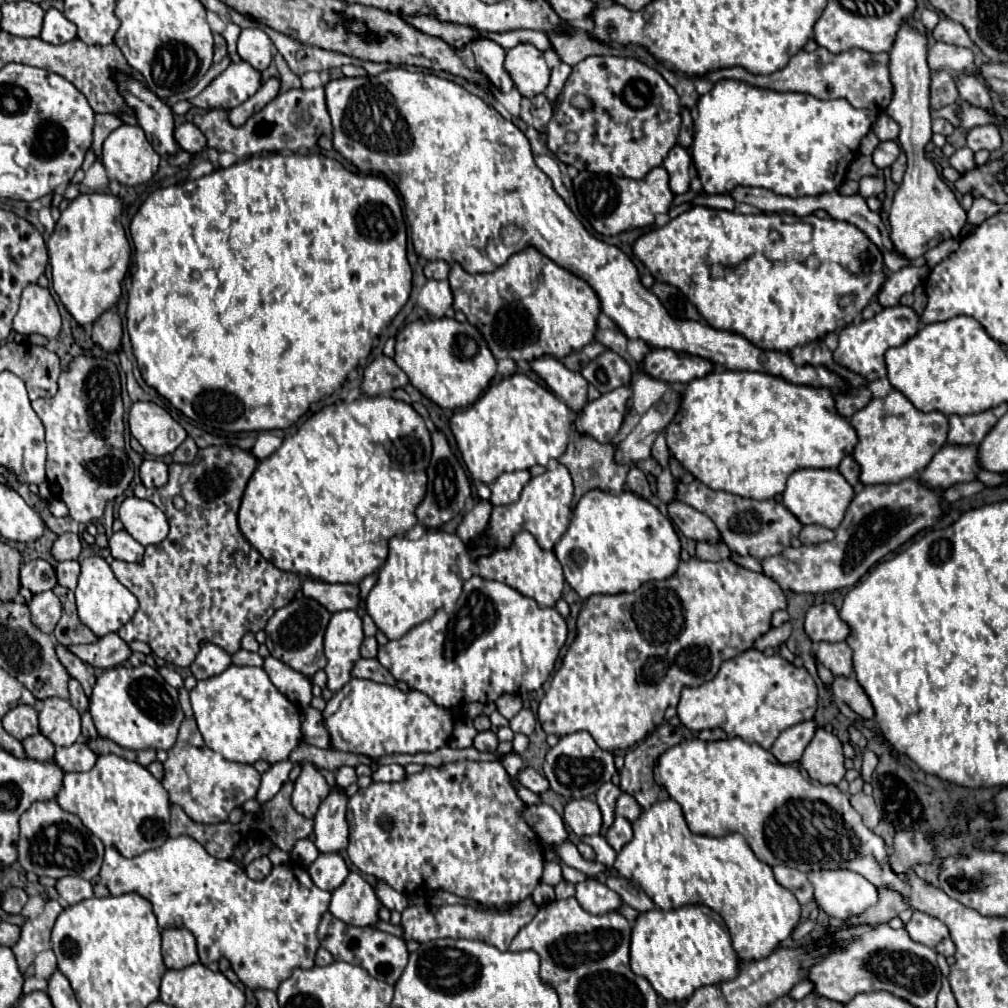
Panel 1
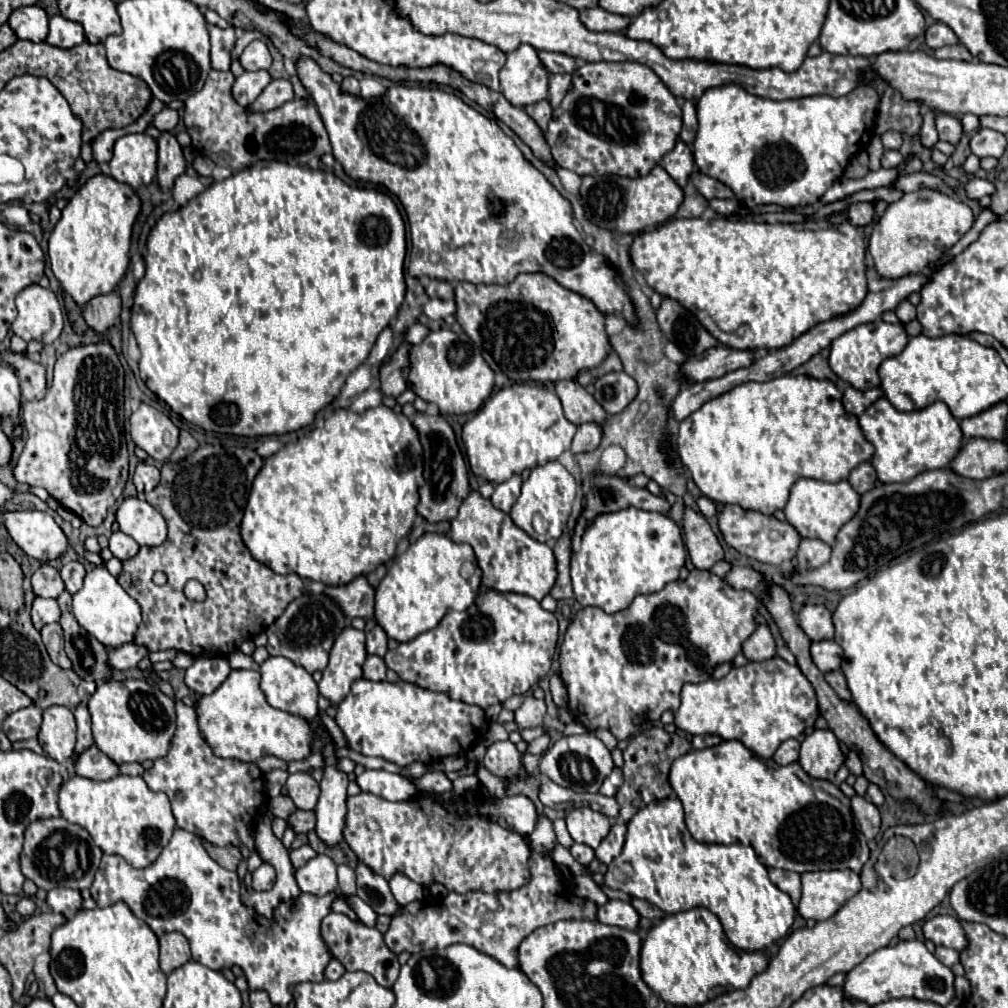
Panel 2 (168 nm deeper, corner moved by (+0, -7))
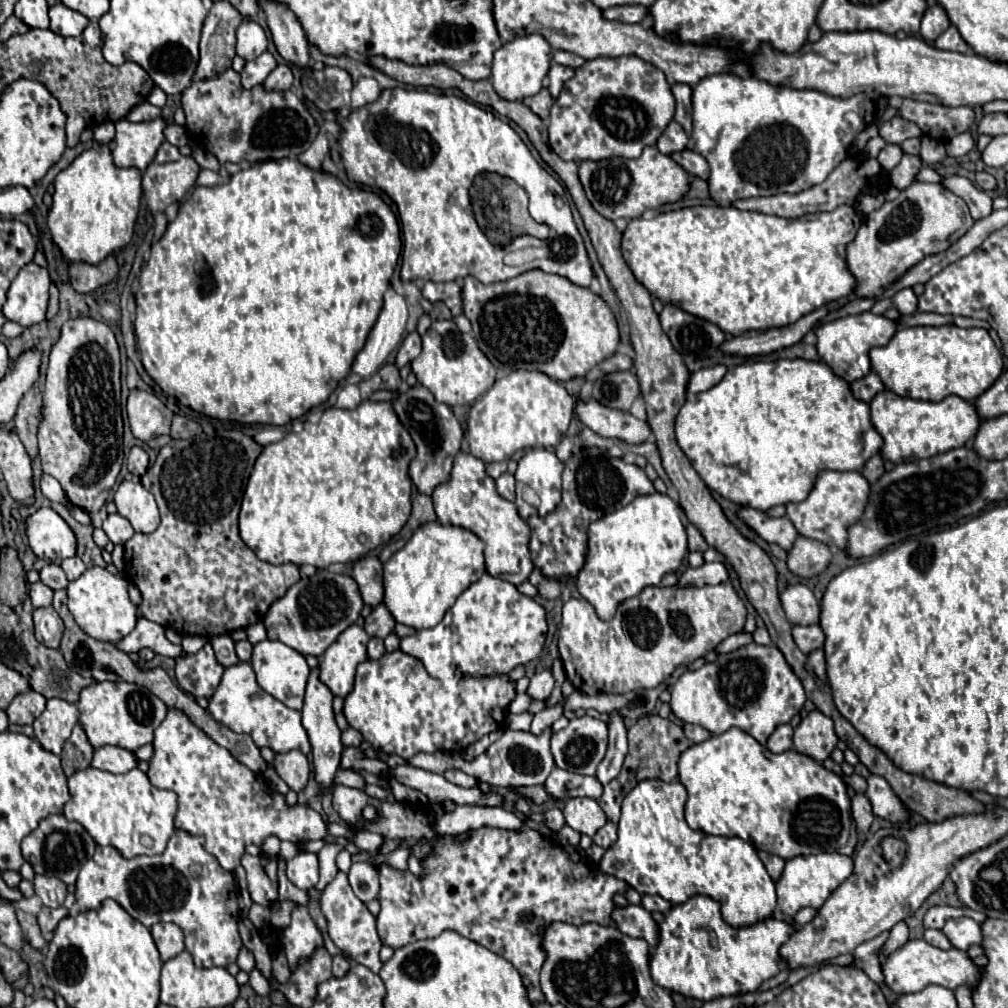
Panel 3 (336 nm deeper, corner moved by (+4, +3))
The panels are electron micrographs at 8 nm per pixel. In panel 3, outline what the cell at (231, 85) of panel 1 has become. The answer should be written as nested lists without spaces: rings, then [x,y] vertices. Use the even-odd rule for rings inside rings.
[[[270,52],[260,54],[258,58],[246,62],[244,70],[242,70],[242,86],[244,88],[254,88],[258,84],[262,84],[266,80],[266,76],[276,68],[276,60]]]

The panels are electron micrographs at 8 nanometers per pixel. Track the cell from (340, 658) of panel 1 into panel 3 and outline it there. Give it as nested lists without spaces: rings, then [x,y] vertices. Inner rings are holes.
[[[358,624],[346,628],[320,660],[320,680],[334,696],[346,698],[354,686],[354,672],[368,658],[366,644],[370,636]]]

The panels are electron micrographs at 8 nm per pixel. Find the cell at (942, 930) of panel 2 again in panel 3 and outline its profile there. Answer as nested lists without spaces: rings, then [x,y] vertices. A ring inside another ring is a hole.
[[[954,918],[948,920],[942,928],[952,946],[968,950],[974,944],[982,944],[982,928],[972,918]]]

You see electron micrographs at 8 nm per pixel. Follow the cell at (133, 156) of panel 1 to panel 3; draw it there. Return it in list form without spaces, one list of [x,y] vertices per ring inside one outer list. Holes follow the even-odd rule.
[[[164,118],[148,120],[148,122],[116,122],[116,136],[110,144],[114,164],[120,168],[138,168],[144,170],[156,156],[156,150],[166,140],[164,128],[168,122]]]

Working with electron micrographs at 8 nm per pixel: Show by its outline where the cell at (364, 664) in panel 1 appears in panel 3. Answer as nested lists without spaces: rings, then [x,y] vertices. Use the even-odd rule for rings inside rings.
[[[370,638],[370,642],[368,642],[368,658],[378,660],[384,652],[386,652],[384,650],[384,640],[382,638]]]

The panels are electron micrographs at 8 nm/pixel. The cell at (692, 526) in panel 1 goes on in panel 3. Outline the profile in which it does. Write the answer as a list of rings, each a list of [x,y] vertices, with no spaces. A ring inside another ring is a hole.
[[[582,448],[578,454],[572,454],[566,462],[564,462],[564,488],[562,488],[562,500],[560,504],[546,516],[530,516],[526,518],[526,524],[530,528],[530,558],[532,558],[532,564],[540,570],[540,574],[544,578],[550,578],[550,580],[572,580],[576,582],[582,566],[584,566],[584,560],[586,560],[586,554],[588,554],[588,526],[602,518],[602,514],[610,514],[614,510],[620,510],[624,506],[628,506],[634,496],[642,496],[642,494],[650,494],[654,492],[654,486],[652,482],[648,480],[646,472],[642,468],[638,468],[636,464],[626,464],[622,458],[614,458],[610,456],[606,450],[602,448]]]

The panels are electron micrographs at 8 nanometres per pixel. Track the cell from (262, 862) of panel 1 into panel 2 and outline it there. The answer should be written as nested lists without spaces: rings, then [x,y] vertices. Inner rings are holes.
[[[266,862],[252,872],[252,886],[254,886],[254,890],[272,890],[274,882],[276,882],[276,872]]]

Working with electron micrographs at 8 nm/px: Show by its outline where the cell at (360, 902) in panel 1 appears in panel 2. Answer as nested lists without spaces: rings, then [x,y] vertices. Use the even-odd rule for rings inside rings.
[[[346,864],[338,866],[338,888],[344,896],[356,894],[356,872]]]

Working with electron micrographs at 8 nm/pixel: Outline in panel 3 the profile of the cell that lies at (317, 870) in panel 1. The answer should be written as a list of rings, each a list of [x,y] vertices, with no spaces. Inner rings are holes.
[[[298,852],[290,862],[288,862],[288,880],[300,888],[300,890],[308,890],[312,886],[316,886],[318,882],[318,858],[312,852]]]

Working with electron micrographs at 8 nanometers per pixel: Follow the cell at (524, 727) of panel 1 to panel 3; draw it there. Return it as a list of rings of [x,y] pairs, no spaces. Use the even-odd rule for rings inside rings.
[[[544,668],[544,670],[540,670],[540,672],[536,672],[532,676],[530,686],[528,686],[528,694],[534,700],[546,700],[552,690],[554,690],[554,674],[552,674],[552,668]]]

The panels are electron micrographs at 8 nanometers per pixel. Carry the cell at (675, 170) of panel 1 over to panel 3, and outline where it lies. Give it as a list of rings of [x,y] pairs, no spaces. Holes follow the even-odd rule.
[[[672,120],[666,126],[666,130],[662,132],[662,136],[658,138],[658,150],[664,152],[664,154],[680,152],[680,150],[686,148],[686,144],[688,144],[688,136],[686,136],[684,128],[676,120]]]

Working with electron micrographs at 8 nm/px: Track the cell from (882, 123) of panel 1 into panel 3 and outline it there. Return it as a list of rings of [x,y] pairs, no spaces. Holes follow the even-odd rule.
[[[894,116],[892,120],[884,122],[880,126],[880,136],[888,142],[888,144],[902,144],[908,138],[920,138],[924,136],[924,132],[910,120],[904,120],[902,116]]]

